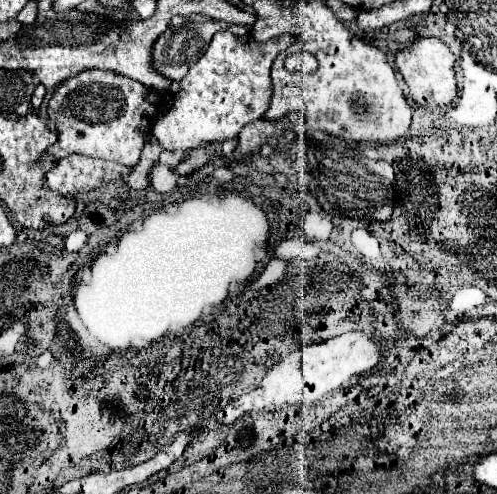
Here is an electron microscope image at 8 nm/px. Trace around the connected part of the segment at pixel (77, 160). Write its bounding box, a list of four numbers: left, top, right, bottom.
[45,155,129,197]

